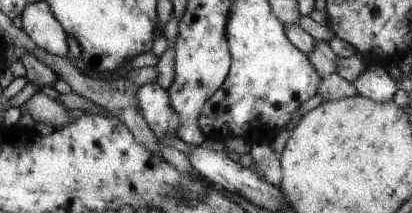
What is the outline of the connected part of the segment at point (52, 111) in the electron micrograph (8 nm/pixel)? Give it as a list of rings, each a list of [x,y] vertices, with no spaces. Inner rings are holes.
[[[38,90],[24,104],[24,110],[30,114],[36,124],[44,122],[47,125],[52,125],[58,128],[68,124],[72,118],[68,115],[67,109],[56,99],[49,98],[41,90]]]

